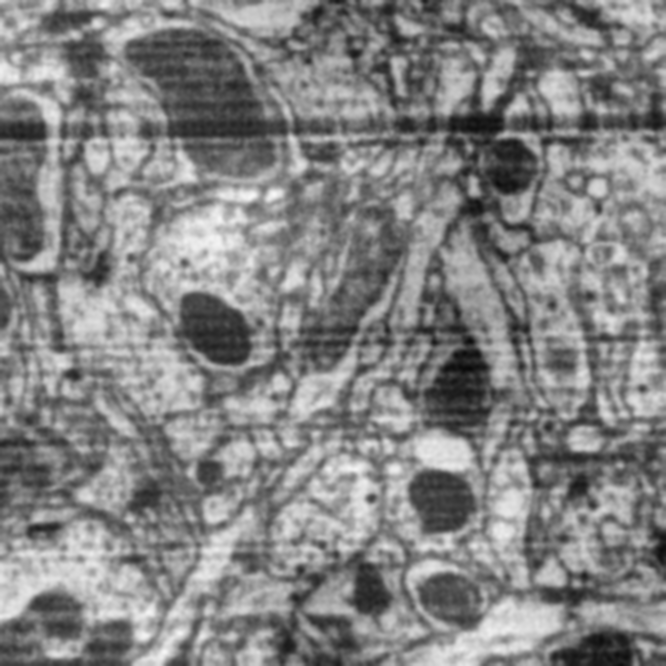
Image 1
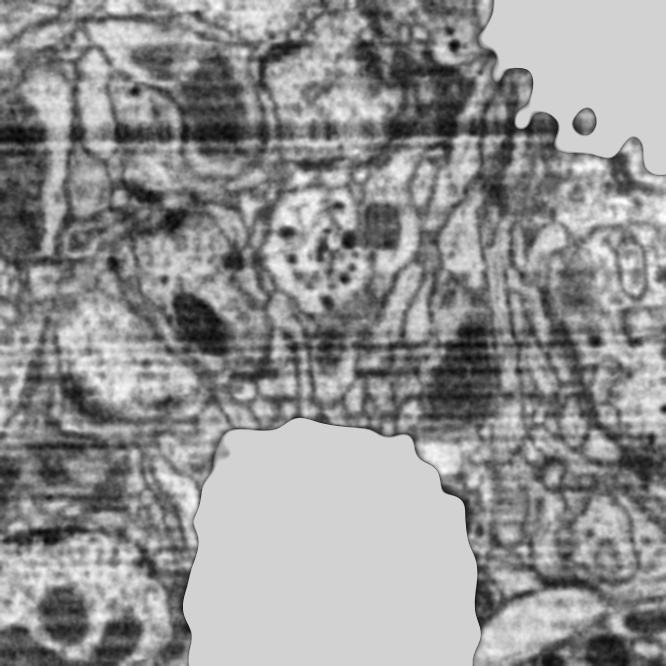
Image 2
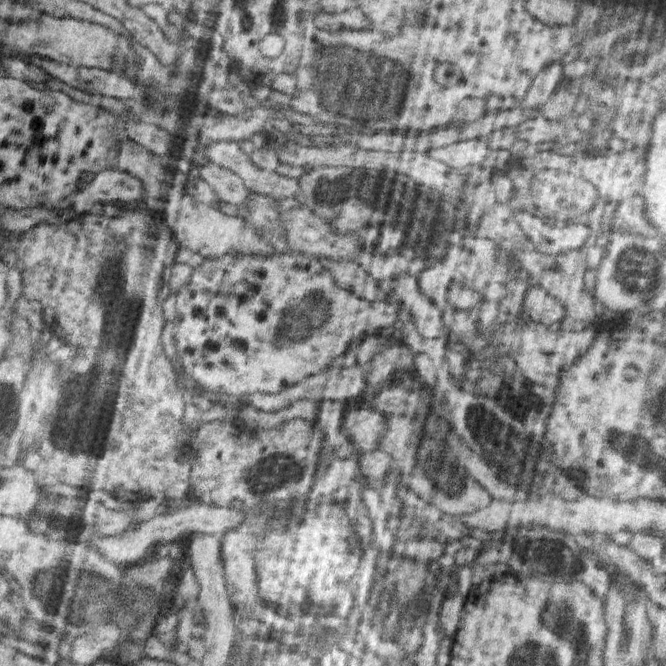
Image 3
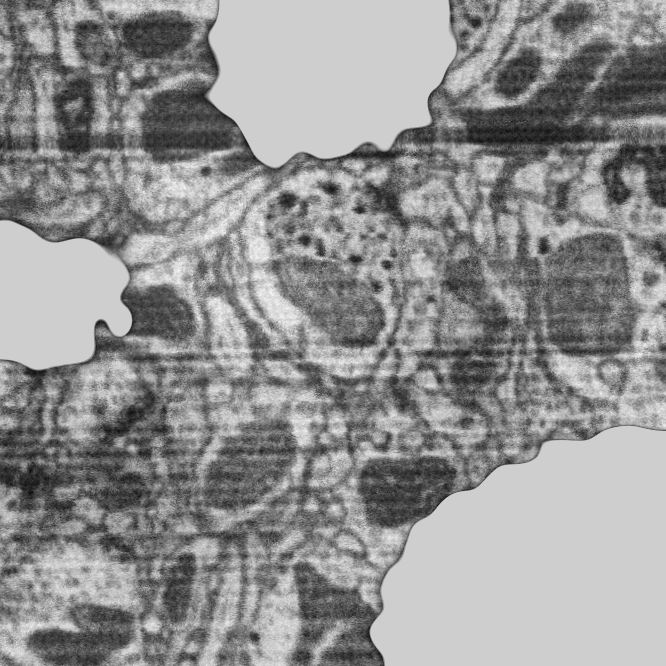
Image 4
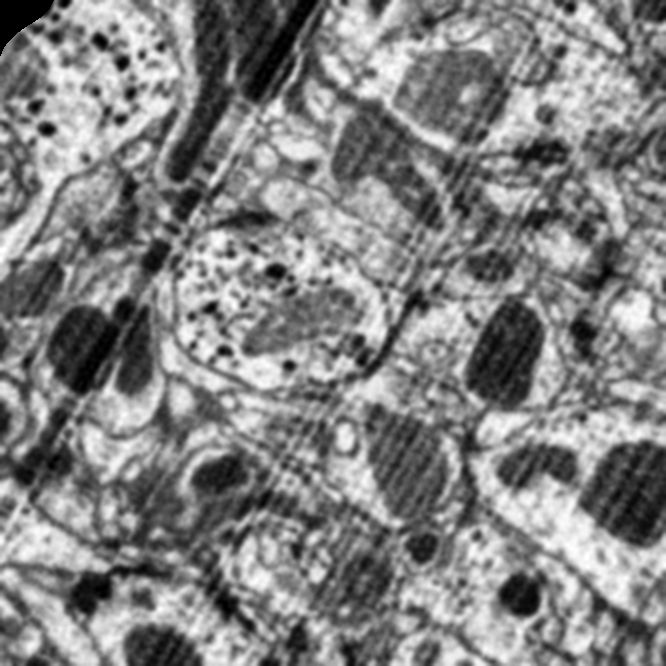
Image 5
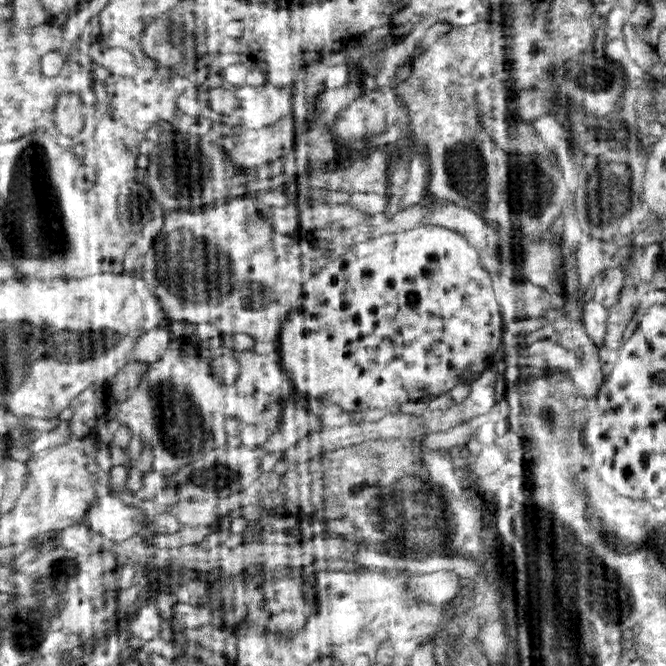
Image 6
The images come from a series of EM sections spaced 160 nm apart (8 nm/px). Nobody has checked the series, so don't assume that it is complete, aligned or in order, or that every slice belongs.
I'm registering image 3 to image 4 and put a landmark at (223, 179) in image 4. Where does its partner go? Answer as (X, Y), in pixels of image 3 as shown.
(155, 396)

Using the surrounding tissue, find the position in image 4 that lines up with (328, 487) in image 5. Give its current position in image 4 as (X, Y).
(199, 410)

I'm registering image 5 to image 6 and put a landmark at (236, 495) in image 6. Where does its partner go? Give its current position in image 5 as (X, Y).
(503, 251)

